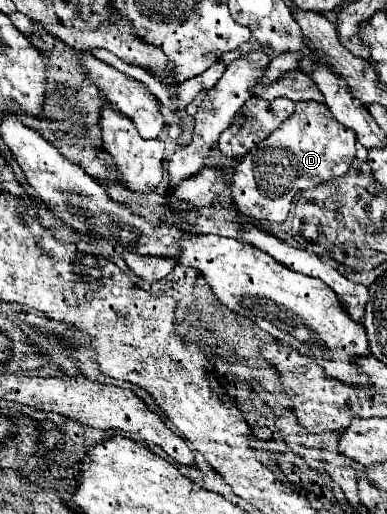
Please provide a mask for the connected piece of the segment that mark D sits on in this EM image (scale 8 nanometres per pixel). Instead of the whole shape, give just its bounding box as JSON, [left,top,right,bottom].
[230,100,356,224]

